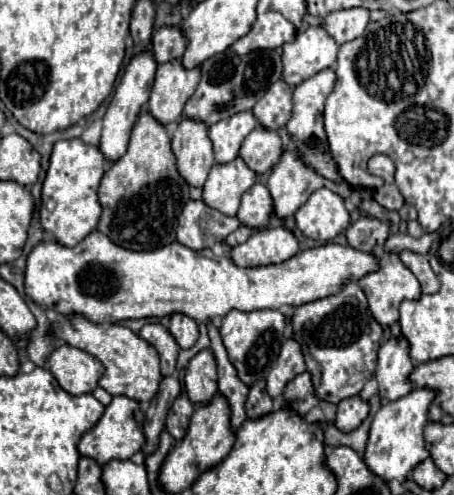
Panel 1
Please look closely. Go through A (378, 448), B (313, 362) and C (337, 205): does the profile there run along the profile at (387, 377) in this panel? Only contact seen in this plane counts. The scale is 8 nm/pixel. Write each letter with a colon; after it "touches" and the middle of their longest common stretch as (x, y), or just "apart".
A: touches (398, 398)
B: touches (376, 360)
C: apart

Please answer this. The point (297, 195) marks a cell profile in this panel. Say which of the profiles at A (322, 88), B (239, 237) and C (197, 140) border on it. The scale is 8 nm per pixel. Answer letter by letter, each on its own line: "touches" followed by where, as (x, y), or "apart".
A: touches (312, 169)
B: apart
C: apart

